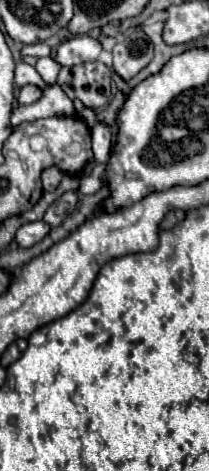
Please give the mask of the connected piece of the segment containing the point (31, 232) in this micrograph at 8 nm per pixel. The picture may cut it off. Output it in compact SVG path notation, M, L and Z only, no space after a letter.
M34 221L34 223L26 223L18 229L16 233L16 243L20 247L32 247L38 241L42 241L50 231L50 225L46 221Z

